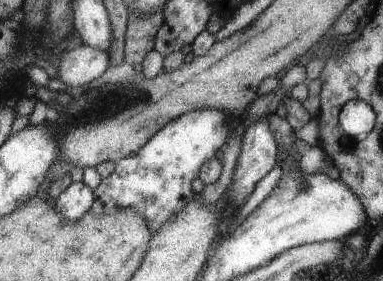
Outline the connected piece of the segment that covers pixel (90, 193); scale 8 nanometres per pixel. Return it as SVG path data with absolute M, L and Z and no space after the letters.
M84 181L74 183L55 200L62 216L68 216L74 220L82 220L93 210L96 201L95 190L92 190Z

